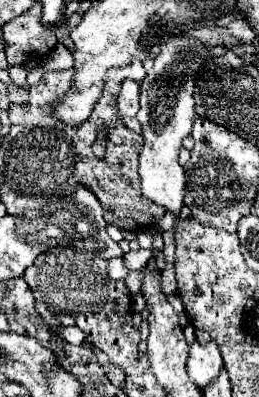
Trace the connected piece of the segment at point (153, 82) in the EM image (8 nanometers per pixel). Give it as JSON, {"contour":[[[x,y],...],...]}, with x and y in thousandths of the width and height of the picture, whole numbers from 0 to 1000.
{"contour":[[[656,93],[618,108],[618,134],[595,144],[595,169],[564,184],[548,204],[533,280],[533,305],[548,315],[556,345],[556,370],[541,385],[548,491],[656,531],[672,547],[687,547],[710,521],[718,461],[710,426],[687,411],[687,385],[703,375],[703,350],[734,340],[757,295],[741,244],[757,224],[757,189],[734,184],[734,174],[764,174],[803,149],[803,139],[803,118],[749,103],[741,93]]]}

